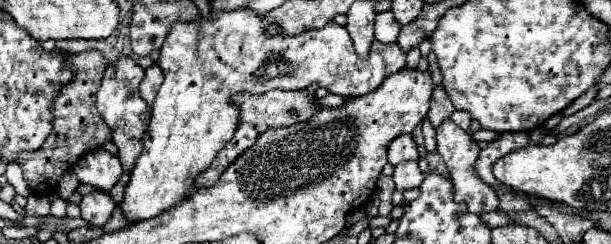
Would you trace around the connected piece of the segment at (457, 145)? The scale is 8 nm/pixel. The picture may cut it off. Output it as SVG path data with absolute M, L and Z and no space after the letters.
M446 119L442 125L438 125L436 131L438 131L438 135L436 135L436 151L440 153L440 157L444 159L448 171L450 171L450 177L452 177L452 183L454 183L454 199L458 203L466 203L468 211L474 213L474 215L486 215L490 211L496 211L496 207L498 207L496 193L488 185L480 183L480 179L474 173L474 161L476 161L476 157L480 153L478 143L470 137L468 131L460 129L450 119Z

